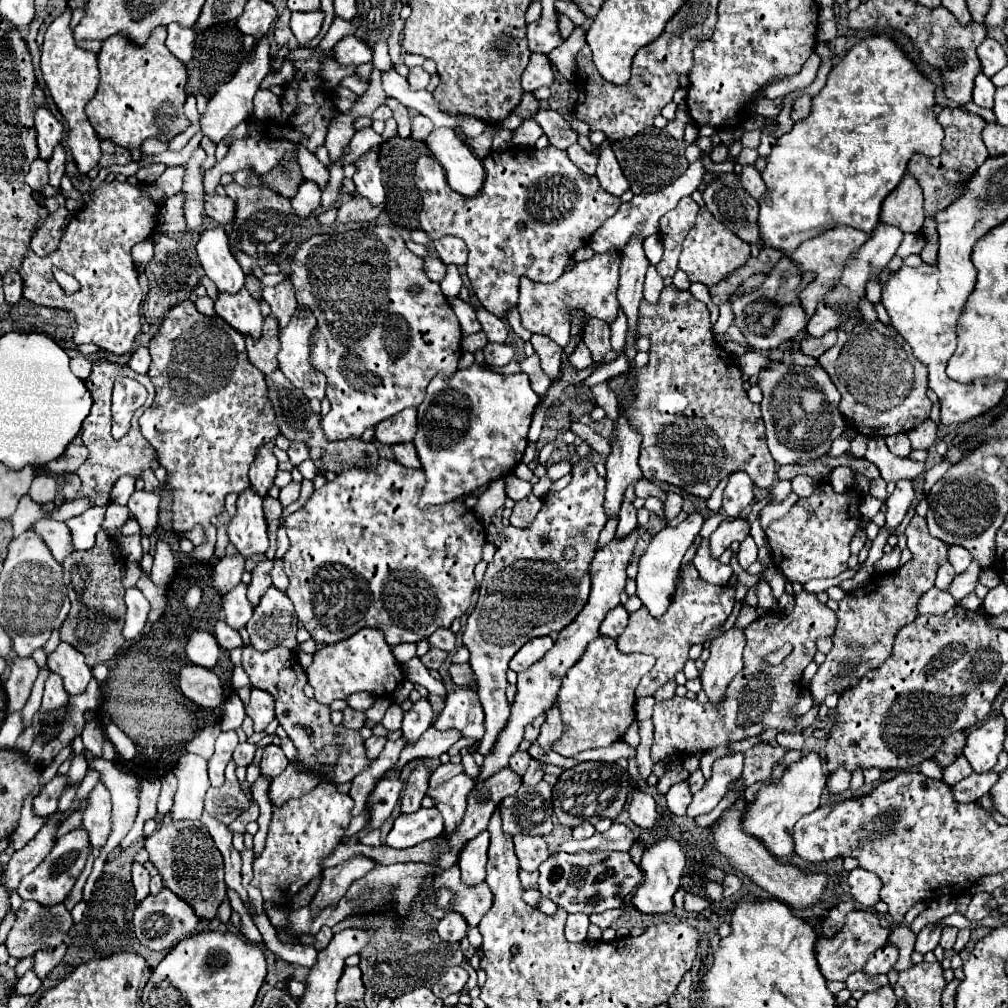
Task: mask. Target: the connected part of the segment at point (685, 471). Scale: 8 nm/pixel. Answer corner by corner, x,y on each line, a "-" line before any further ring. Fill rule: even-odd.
671,284
671,286
665,286
665,288
661,290
657,304
651,304
651,302
647,302
647,300
641,302
641,306
639,306
639,322
637,322
635,330
637,330
639,336
645,336
645,338
649,338
649,342
651,342
651,346
649,346
649,362
647,362
647,366
643,366
643,368
635,368
635,370
631,370
631,372
613,376
613,378
609,380
609,388
617,394
617,398
621,398
623,390
629,388
629,384
627,384
629,378
633,376
633,380
635,380
633,400
627,402
627,404
623,404
621,408
623,408
625,416
629,418
631,428
633,428
637,434
643,436
641,456
639,456
639,466
641,466
641,470
643,470
643,476
645,476
647,480
651,480
651,482
653,482
653,480
669,482
669,484
679,486
681,490
685,490
685,492
689,492
689,494
695,494
695,496
699,496
699,498
709,498
709,496
713,494
713,490
717,488
717,484
719,484
725,476
729,476
729,474
733,474
733,472
739,472
739,470
747,472
747,474
751,476
751,480
753,480
759,488
771,488
771,486
773,486
773,480
775,480
775,460
771,458
771,454
769,454
769,450
767,450
765,424
763,424
763,418
761,418
761,406
759,406
759,404
753,404
753,402
747,398
747,392
745,392
745,388
743,388
743,380
741,380
741,370
739,370
739,366
733,362
733,358
729,360
729,354
715,342
713,332
711,332
711,316
709,316
707,306
705,306
703,302
695,300
695,298
691,296
691,292
687,292
687,290
675,290
675,286

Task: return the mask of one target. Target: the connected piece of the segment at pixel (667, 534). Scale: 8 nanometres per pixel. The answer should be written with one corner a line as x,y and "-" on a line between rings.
693,512
687,516
685,522
681,522
677,528
663,528
661,532
657,532
651,542
647,552
641,556
639,562
639,574
637,574
637,596
643,600
643,604
649,608
651,616
663,616
665,610
671,604
671,594
675,592
675,582
679,576
679,568
681,568
681,560
687,552
687,548
691,546
691,542
695,540
695,536
699,534
699,530
703,528
703,514
701,512

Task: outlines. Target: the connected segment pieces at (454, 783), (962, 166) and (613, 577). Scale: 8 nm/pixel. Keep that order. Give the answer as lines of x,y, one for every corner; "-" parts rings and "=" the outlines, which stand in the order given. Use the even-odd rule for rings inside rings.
459,774
447,782
443,782
439,788
429,790
429,796
435,798
435,806
439,808
443,820
445,820
445,832
453,834
455,826
463,822
463,814
467,808
467,794
473,788
473,780
467,774
=
947,106
937,116
937,122
945,130
945,140
943,140
941,154
935,156
935,158
927,158
927,156
917,152
909,160
909,166
907,166
907,172
913,174
919,180
919,186
921,186
923,196
925,196
927,222
923,226
923,234
925,234
927,246
923,248
921,258
927,264
935,264
935,256
937,256
937,238
935,238
937,232
935,232
935,224
931,222
931,216
935,212
939,212
939,210
945,210
955,200
955,196
959,194
959,186
975,172
975,166
979,166
989,156
987,148
983,144
983,138
981,138
981,130
983,130
985,122
977,114
971,114
971,112
963,110
963,108
949,108
=
637,532
629,534
623,540
611,540
603,550
599,550
591,562
591,594
589,600
585,604
585,608
579,612
579,618
575,618
575,622
571,622
571,626
567,626
567,630
559,632
557,642
553,644
553,648
529,670
519,672
519,680
517,680
517,696
511,704
511,716
509,722
505,726
505,730
499,734
495,746
491,748
491,752
485,756
485,762
481,766
481,772
475,780
475,784
485,782
487,778
491,778
491,774
497,774
499,770
503,770
509,764
509,758
513,756
513,752
517,752
521,740
523,740
523,732
525,726
531,724
537,716
543,716
547,710
551,710
551,706
557,702
557,694
559,694
559,686
561,680
565,676
565,672
575,666
575,662
579,662
579,658
583,656
583,652
587,650
587,644
591,640
595,640
599,636
599,626
605,618
605,614
615,608
619,604
619,594
625,588
625,580
627,580
627,564
631,560
633,548
637,542

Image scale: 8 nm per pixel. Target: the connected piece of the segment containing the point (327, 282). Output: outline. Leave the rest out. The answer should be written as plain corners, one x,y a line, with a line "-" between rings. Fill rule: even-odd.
367,226
367,228
359,228
359,230
343,230
343,232
333,232
333,234
315,234
311,236
307,242
303,242
297,250
297,254
293,256
291,262
291,282
297,294
297,304
299,310
307,310
317,318
317,326
311,334
311,364
313,368
317,368
319,372
323,372
327,376
327,398
331,402
331,410
329,414
321,420
321,428
325,432
325,438
335,442
335,440
347,440
347,438
361,438
361,434
367,428
375,428
377,422
383,422
391,416
395,416
397,412
401,412
403,408
417,408
423,398
425,398
425,388
427,384
437,376
443,374
445,378
451,378
451,374
455,374
457,370
457,362
463,354
461,350
461,328
459,328
459,320
455,316
455,312
451,310
445,294
441,292
437,282
431,282
423,270
423,258
415,256
407,246
405,240
401,238
399,232
391,230
389,226
-
413,284
419,284
423,288
421,294
413,296
409,292
409,288

